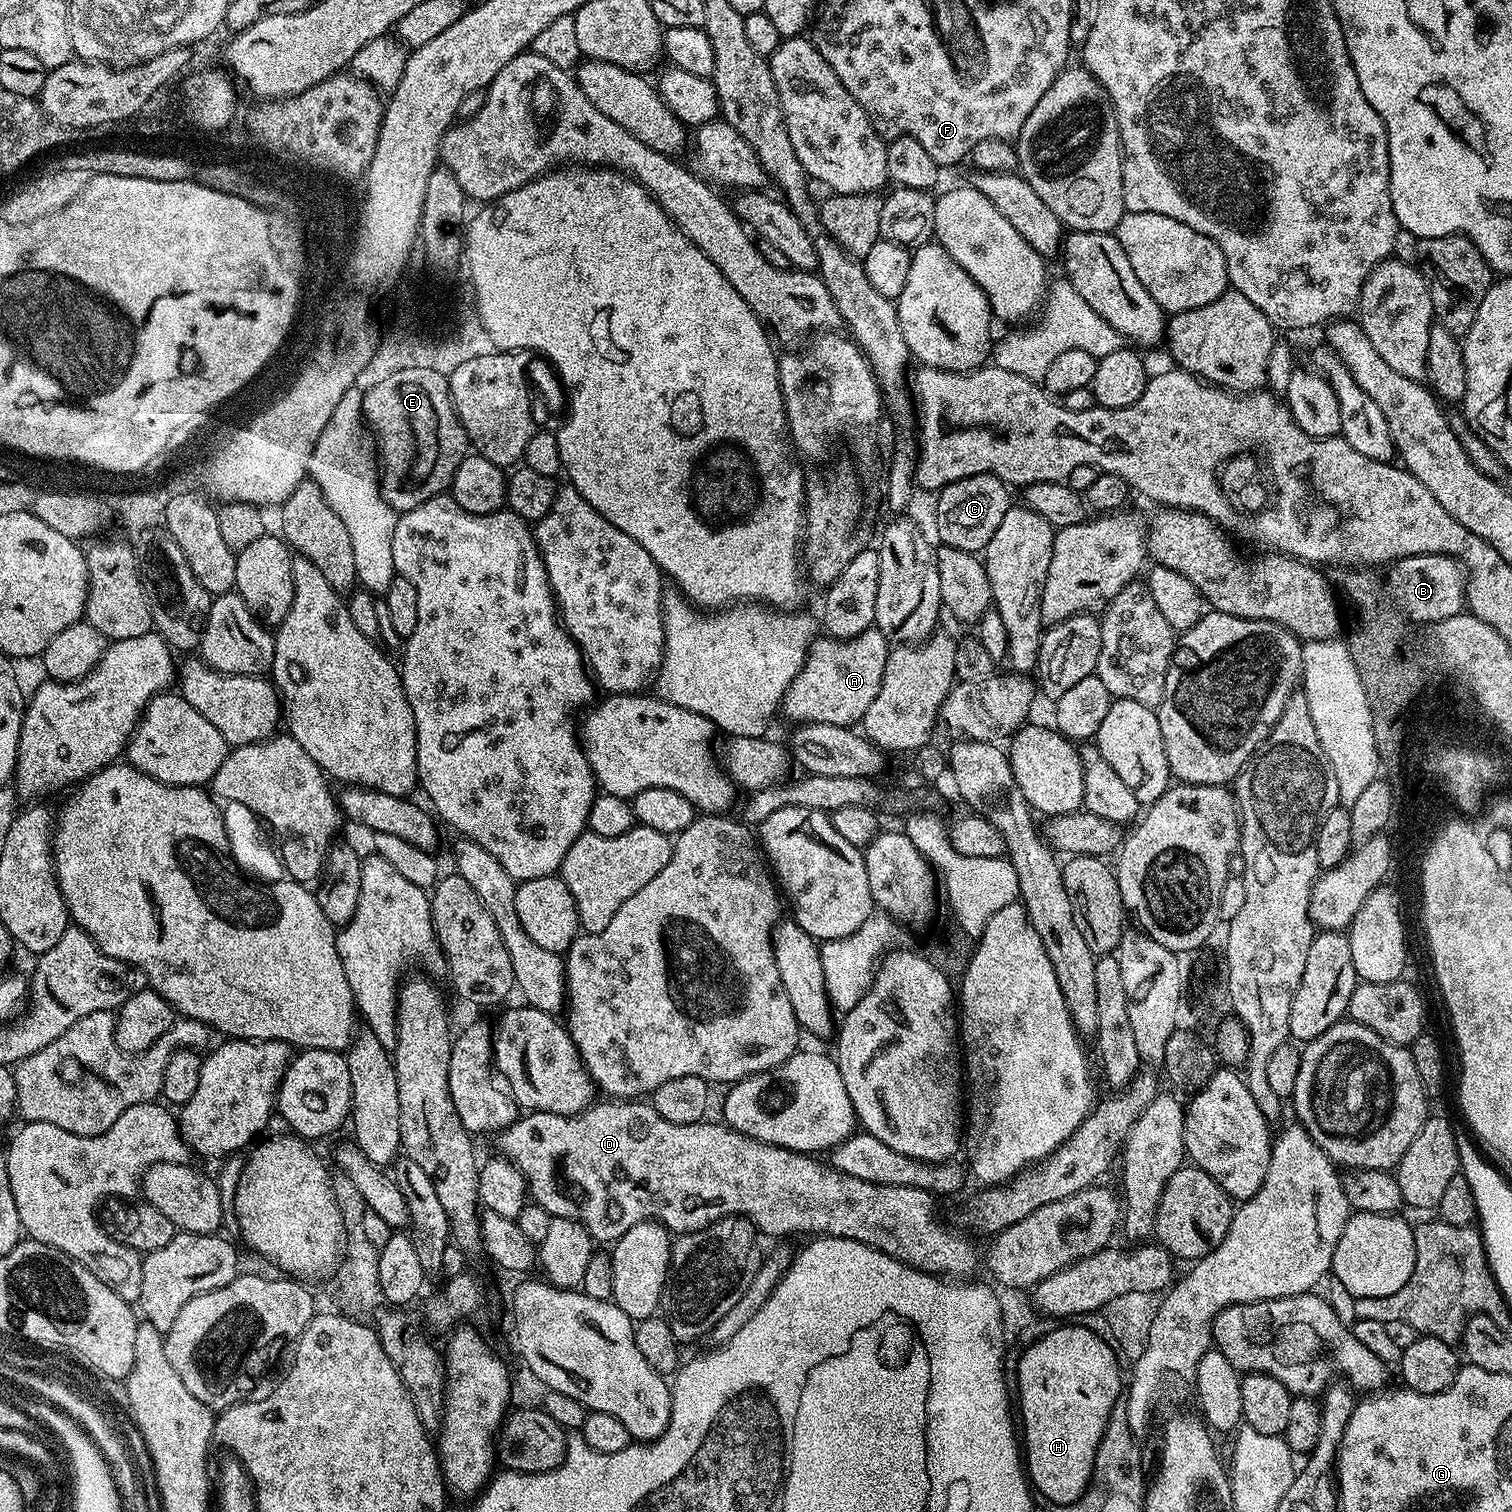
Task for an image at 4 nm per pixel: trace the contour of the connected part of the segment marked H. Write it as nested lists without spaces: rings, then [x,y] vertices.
[[[1068,1322],[1041,1340],[1036,1340],[1025,1357],[1020,1387],[1024,1399],[1018,1403],[1018,1420],[1024,1423],[1022,1452],[1026,1457],[1026,1475],[1031,1487],[1037,1493],[1040,1491],[1053,1506],[1074,1502],[1088,1488],[1094,1470],[1094,1458],[1098,1454],[1098,1442],[1102,1442],[1114,1402],[1122,1395],[1121,1361],[1115,1347],[1102,1337],[1100,1332],[1092,1332],[1079,1322]]]

